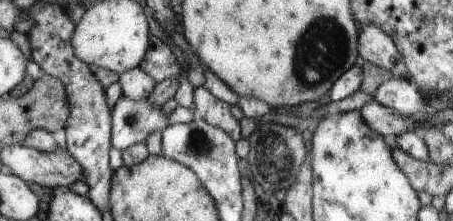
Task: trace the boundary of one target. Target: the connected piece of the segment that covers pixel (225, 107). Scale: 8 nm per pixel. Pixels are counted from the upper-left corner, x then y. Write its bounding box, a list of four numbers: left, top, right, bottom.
[194,86,242,141]

